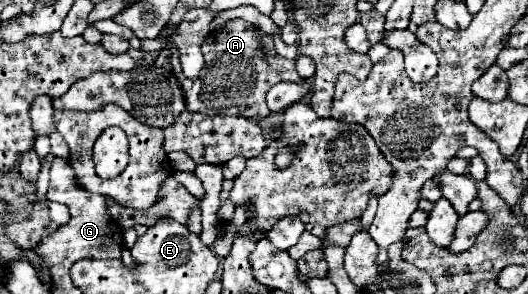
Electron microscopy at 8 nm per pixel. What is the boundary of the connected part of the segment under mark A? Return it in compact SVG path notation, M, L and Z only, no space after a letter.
M229 20L227 24L215 28L203 42L203 56L205 56L205 66L199 72L197 78L187 78L181 70L177 48L169 44L169 38L157 38L157 40L145 40L143 50L147 48L167 48L171 52L171 66L175 78L181 82L185 100L187 100L187 110L189 112L201 112L207 116L215 114L227 114L227 116L245 116L245 118L267 118L271 110L267 108L265 94L269 92L271 86L291 80L291 82L301 82L297 70L295 70L295 60L281 58L275 52L275 44L271 36L265 36L259 32L253 24L245 20Z

